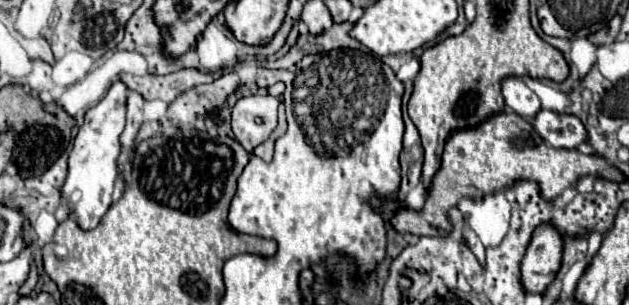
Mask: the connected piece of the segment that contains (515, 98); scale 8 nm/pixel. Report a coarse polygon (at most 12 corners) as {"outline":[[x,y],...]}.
{"outline":[[520,77],[502,81],[506,105],[522,117],[540,111],[540,99]]}

